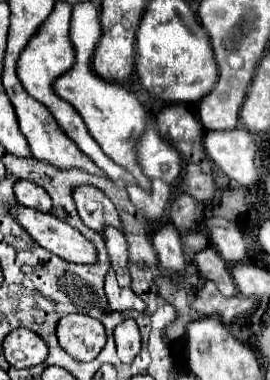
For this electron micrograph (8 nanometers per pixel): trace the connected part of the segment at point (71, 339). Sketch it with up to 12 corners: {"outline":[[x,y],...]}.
{"outline":[[66,315],[56,327],[62,349],[88,363],[106,345],[104,325]]}

